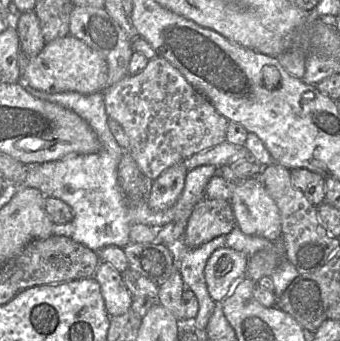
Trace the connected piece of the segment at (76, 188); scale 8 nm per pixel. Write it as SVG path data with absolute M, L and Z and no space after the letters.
M19 81L19 83L29 94L39 98L41 100L49 101L58 104L61 107L69 109L79 115L83 120L87 122L93 132L96 134L98 141L100 143L100 149L98 152L87 155L75 155L70 156L58 161L42 163L38 165L29 166L26 172L21 186L34 188L40 191L44 197L53 197L65 202L73 212L73 220L71 224L74 227L73 234L71 238L90 250L98 253L99 250L106 246L117 246L119 248L124 248L128 243L130 243L129 233L130 228L133 224L141 223L148 226L156 225L156 219L162 218L163 213L169 208L155 211L152 210L148 205L147 201L142 201L136 207L129 207L124 199L121 189L117 180L117 167L119 161L125 150L123 150L114 139L109 126L108 126L108 116L105 110L103 92L94 92L88 95L84 95L78 92L63 92L63 93L47 93L41 90L34 89L25 81Z

